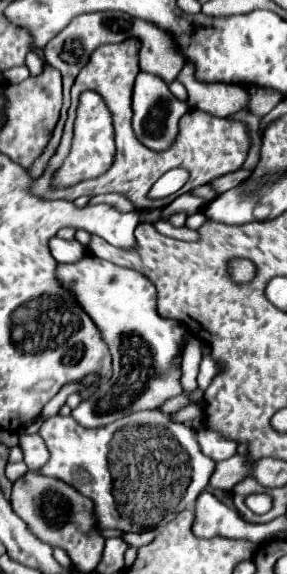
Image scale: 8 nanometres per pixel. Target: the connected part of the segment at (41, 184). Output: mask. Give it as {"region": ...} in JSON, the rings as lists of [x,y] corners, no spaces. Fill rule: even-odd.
{"region":[[[128,38],[126,42],[118,42],[118,44],[106,44],[106,46],[98,46],[98,50],[94,50],[94,54],[90,56],[90,62],[82,68],[82,72],[78,74],[74,86],[72,86],[72,106],[68,110],[68,120],[64,126],[64,136],[60,140],[60,146],[56,148],[56,154],[50,158],[44,174],[40,178],[36,178],[36,192],[38,198],[48,196],[50,200],[68,200],[74,202],[78,196],[96,196],[96,194],[106,194],[106,192],[118,192],[126,198],[130,198],[130,202],[138,208],[164,208],[172,202],[172,198],[160,198],[160,200],[150,200],[146,194],[150,190],[150,186],[168,170],[172,168],[184,168],[190,172],[190,178],[186,182],[186,186],[180,192],[188,192],[194,186],[200,184],[208,184],[212,178],[238,170],[242,166],[242,162],[246,160],[246,154],[250,150],[250,130],[248,124],[234,120],[234,118],[218,118],[212,114],[204,114],[204,110],[188,110],[182,118],[180,118],[180,132],[174,140],[174,144],[168,150],[156,152],[146,148],[134,134],[132,130],[132,86],[134,86],[134,78],[140,72],[138,68],[138,52],[140,52],[140,40],[138,38]],[[84,90],[96,90],[106,98],[108,108],[112,110],[112,119],[115,131],[116,155],[114,158],[114,166],[102,174],[100,178],[94,178],[90,182],[80,182],[78,186],[72,186],[70,190],[58,190],[58,194],[50,194],[50,190],[46,190],[46,182],[50,182],[50,178],[46,174],[52,174],[56,170],[56,166],[62,164],[62,160],[68,156],[70,152],[70,142],[72,142],[72,122],[74,122],[74,112],[78,106],[78,96]]]}

